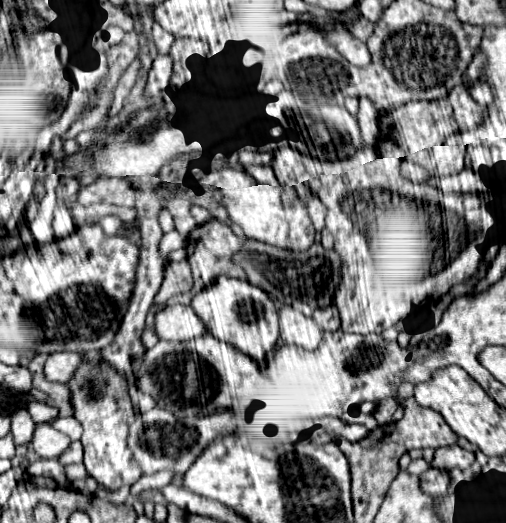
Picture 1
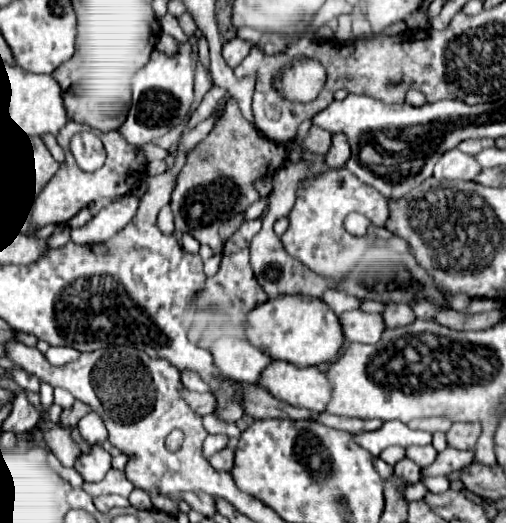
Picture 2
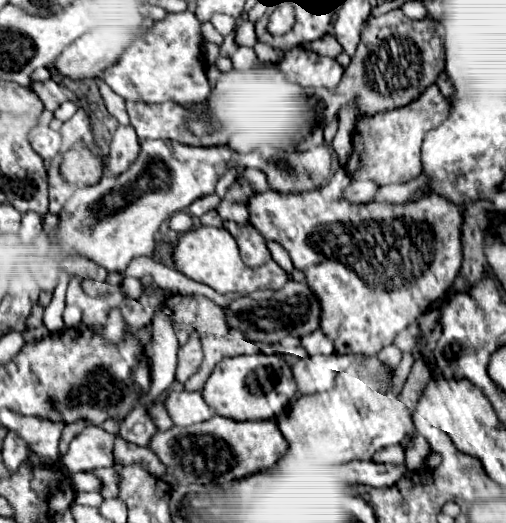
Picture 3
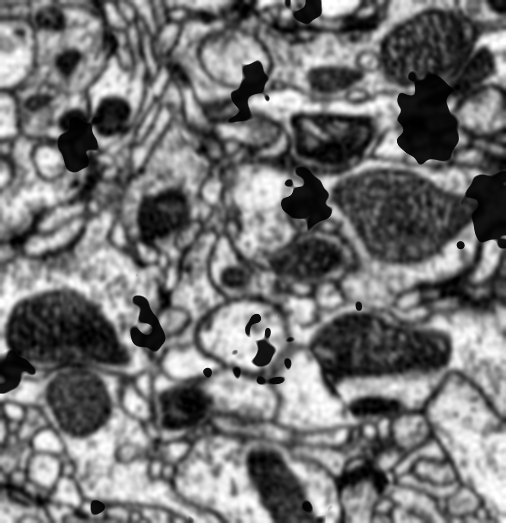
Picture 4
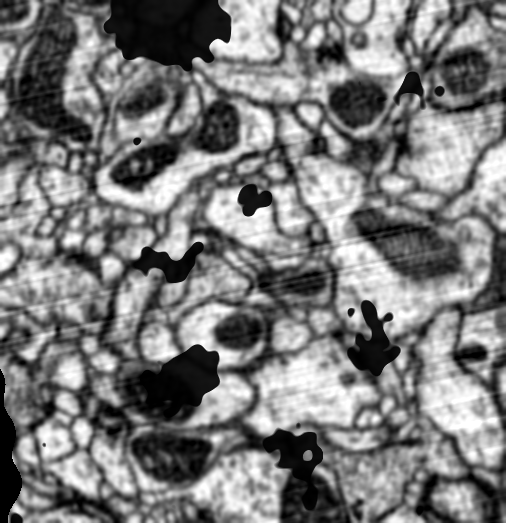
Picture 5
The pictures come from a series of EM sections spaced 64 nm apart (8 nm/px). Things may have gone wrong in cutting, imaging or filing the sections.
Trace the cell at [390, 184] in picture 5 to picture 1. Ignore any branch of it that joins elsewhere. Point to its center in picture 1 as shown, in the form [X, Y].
[418, 175]

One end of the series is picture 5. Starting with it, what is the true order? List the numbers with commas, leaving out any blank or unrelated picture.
5, 3, 1, 4, 2

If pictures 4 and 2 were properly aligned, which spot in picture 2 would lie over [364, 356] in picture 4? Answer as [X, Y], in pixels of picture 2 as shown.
[420, 368]

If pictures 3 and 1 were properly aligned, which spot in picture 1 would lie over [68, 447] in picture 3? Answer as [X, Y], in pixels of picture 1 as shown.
[43, 366]

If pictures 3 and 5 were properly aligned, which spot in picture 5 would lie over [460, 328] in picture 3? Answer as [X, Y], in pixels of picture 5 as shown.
[481, 335]

